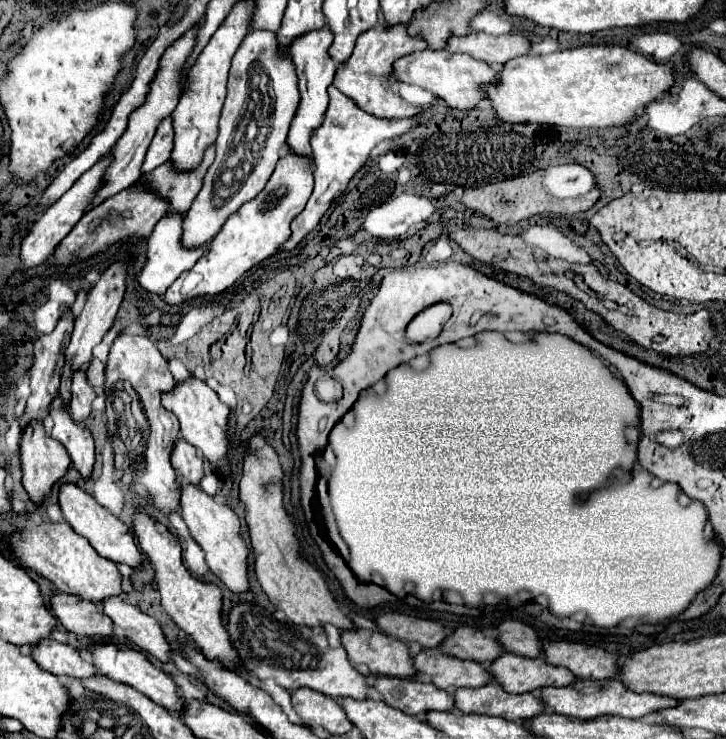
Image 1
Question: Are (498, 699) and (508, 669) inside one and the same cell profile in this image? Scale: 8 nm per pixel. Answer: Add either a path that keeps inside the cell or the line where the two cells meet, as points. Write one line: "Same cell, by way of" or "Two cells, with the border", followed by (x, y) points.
Two cells, with the border (493, 681), (498, 682), (502, 686), (502, 689), (509, 691), (511, 694), (526, 694), (527, 692), (539, 692)

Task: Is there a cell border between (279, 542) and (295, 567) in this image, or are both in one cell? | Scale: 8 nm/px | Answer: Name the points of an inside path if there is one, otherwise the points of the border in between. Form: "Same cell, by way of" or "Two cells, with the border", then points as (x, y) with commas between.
Same cell, by way of (288, 556)

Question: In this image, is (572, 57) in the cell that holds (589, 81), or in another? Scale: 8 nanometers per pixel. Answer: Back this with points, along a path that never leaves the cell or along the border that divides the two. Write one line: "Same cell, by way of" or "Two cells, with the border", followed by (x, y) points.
Same cell, by way of (581, 70)

